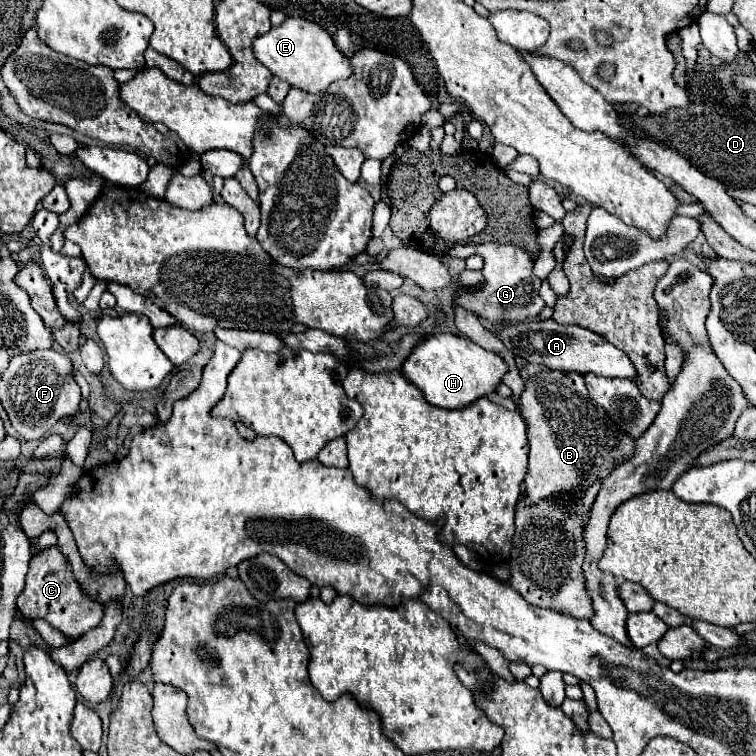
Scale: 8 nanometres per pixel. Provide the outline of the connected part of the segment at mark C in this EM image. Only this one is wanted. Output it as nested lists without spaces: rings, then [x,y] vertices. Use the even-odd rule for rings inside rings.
[[[57,547],[33,555],[27,573],[27,585],[23,595],[19,595],[17,599],[17,607],[25,617],[45,619],[53,629],[63,633],[67,639],[79,639],[85,631],[97,627],[103,615],[101,603],[93,603],[93,599],[85,599],[85,595],[77,591],[73,575],[69,575],[69,563],[65,563],[65,555],[61,555]]]

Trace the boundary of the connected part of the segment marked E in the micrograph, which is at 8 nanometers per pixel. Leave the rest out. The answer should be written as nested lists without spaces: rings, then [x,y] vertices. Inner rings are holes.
[[[287,17],[279,27],[271,27],[271,31],[255,39],[253,49],[255,57],[267,69],[271,69],[273,75],[285,79],[291,87],[297,87],[307,93],[321,93],[333,81],[347,79],[353,75],[349,57],[345,57],[337,49],[331,35],[317,23],[311,23],[301,17]]]

